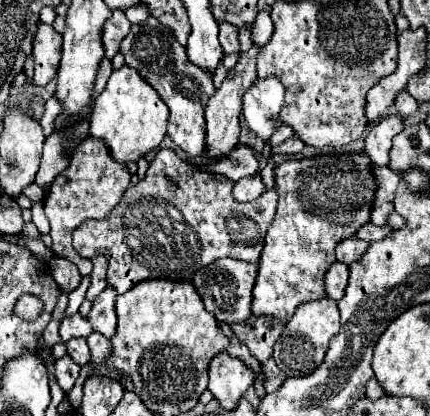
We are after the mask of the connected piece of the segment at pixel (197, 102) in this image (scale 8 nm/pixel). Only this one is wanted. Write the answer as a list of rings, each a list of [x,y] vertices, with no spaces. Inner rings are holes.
[[[147,17],[143,23],[137,23],[137,25],[131,27],[129,35],[121,43],[121,53],[125,57],[125,65],[133,67],[153,89],[157,89],[163,103],[167,103],[167,107],[171,111],[169,125],[167,125],[167,135],[171,137],[171,141],[177,147],[181,147],[187,155],[201,157],[205,153],[205,117],[203,117],[203,113],[205,113],[205,105],[216,90],[212,76],[187,59],[185,47],[181,47],[173,39],[173,33],[169,33],[169,29],[163,27],[155,17]]]

